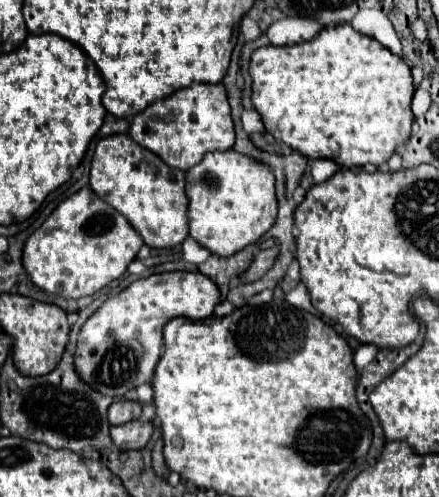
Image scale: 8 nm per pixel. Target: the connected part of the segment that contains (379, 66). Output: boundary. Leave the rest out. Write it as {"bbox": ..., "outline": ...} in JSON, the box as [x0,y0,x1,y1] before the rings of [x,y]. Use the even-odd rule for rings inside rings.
{"bbox":[249,24,415,166],"outline":[[[351,24],[323,28],[303,44],[259,48],[251,54],[249,74],[253,80],[251,104],[259,112],[265,130],[305,158],[331,158],[341,166],[381,166],[395,152],[395,146],[411,134],[411,98],[415,92],[411,68],[403,58],[391,54],[377,40],[359,34]]]}

